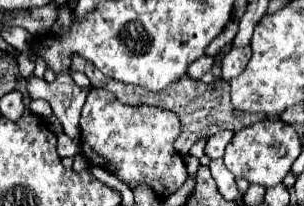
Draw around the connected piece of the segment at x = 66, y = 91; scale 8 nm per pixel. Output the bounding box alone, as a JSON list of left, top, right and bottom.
[29,71,93,141]

